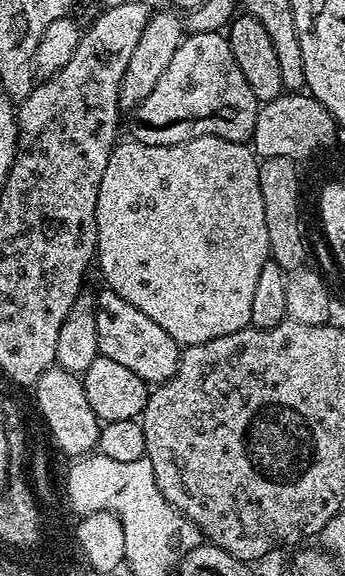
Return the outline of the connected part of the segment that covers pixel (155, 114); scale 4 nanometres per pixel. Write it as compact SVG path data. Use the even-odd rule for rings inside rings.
M220 31L188 35L181 41L178 51L174 51L174 59L170 59L170 67L162 71L162 79L158 79L154 91L150 91L150 95L146 95L146 99L142 99L142 103L130 113L131 136L147 145L173 145L195 137L221 137L244 143L254 131L257 108L250 83L246 83L242 71L238 71L238 63L234 63L227 36Z

